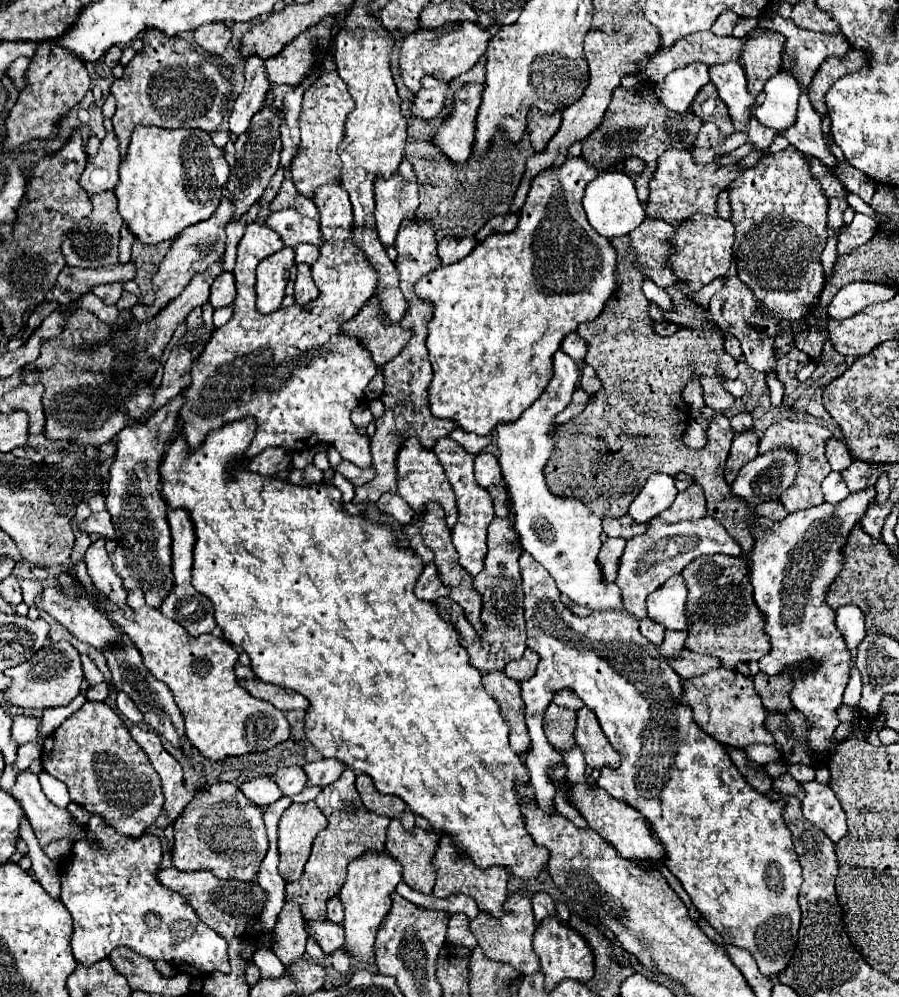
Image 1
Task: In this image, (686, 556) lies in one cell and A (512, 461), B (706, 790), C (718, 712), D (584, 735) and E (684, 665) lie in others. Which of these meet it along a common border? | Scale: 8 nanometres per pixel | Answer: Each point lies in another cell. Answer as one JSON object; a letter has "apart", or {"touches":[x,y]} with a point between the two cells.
{"A":{"touches":[621,595]},"B":{"touches":[631,615]},"C":"apart","D":"apart","E":"apart"}

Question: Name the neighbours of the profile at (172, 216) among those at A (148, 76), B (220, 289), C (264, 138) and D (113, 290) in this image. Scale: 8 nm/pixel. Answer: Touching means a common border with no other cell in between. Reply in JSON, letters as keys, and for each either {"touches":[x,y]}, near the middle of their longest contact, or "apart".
{"A":{"touches":[179,128]},"B":"apart","C":{"touches":[227,178]},"D":"apart"}

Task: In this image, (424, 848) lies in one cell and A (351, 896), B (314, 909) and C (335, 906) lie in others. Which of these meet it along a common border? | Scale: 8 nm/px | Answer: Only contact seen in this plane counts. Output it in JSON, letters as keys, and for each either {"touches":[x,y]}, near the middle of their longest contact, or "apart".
{"A":{"touches":[396,860]},"B":{"touches":[386,833]},"C":"apart"}

